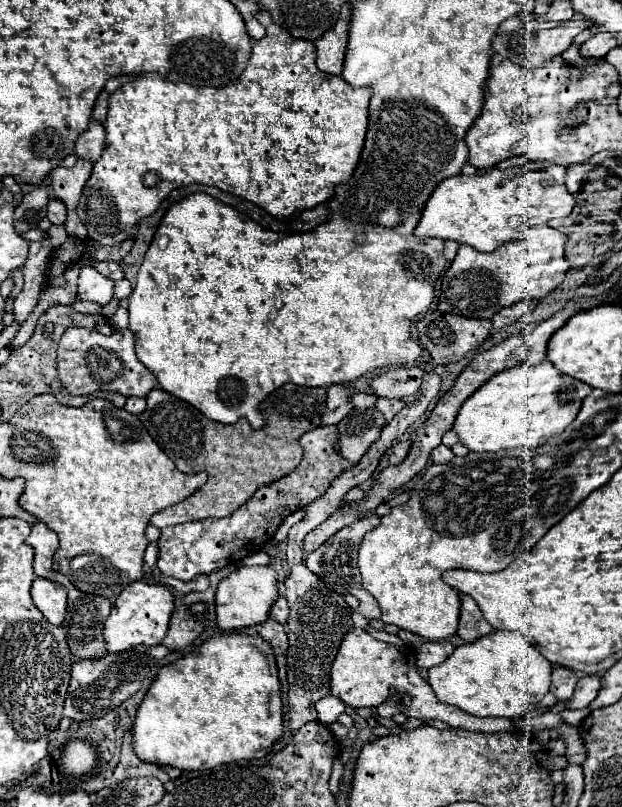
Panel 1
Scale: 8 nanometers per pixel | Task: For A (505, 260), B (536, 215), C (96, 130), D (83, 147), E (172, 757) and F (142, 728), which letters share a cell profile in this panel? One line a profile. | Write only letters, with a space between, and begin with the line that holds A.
A
B
C D
E F

